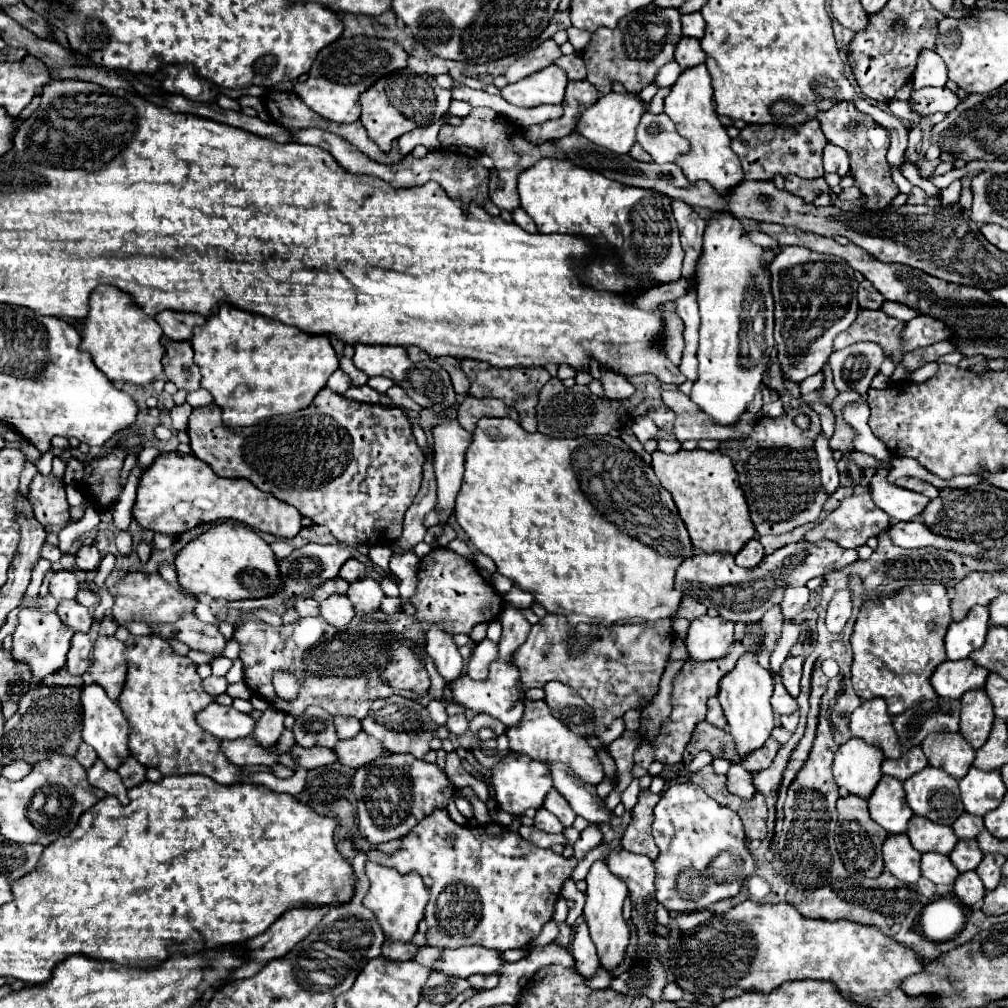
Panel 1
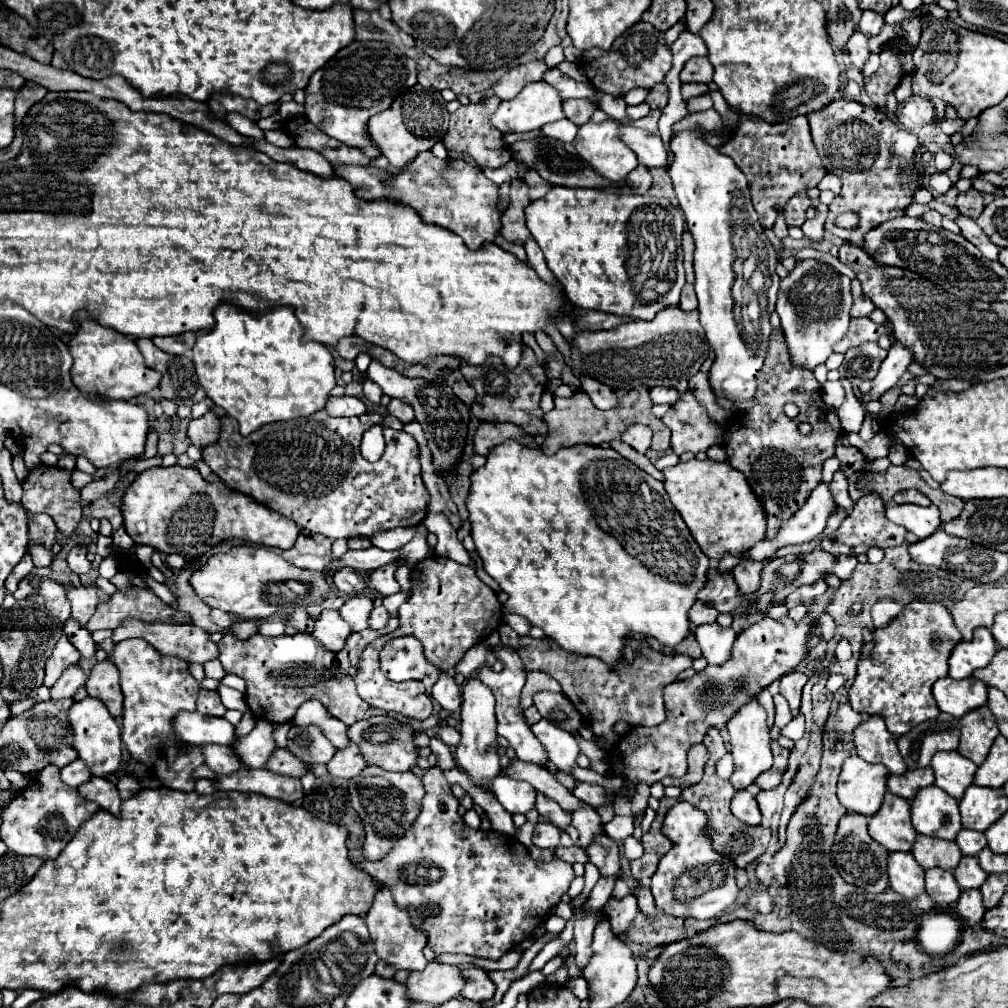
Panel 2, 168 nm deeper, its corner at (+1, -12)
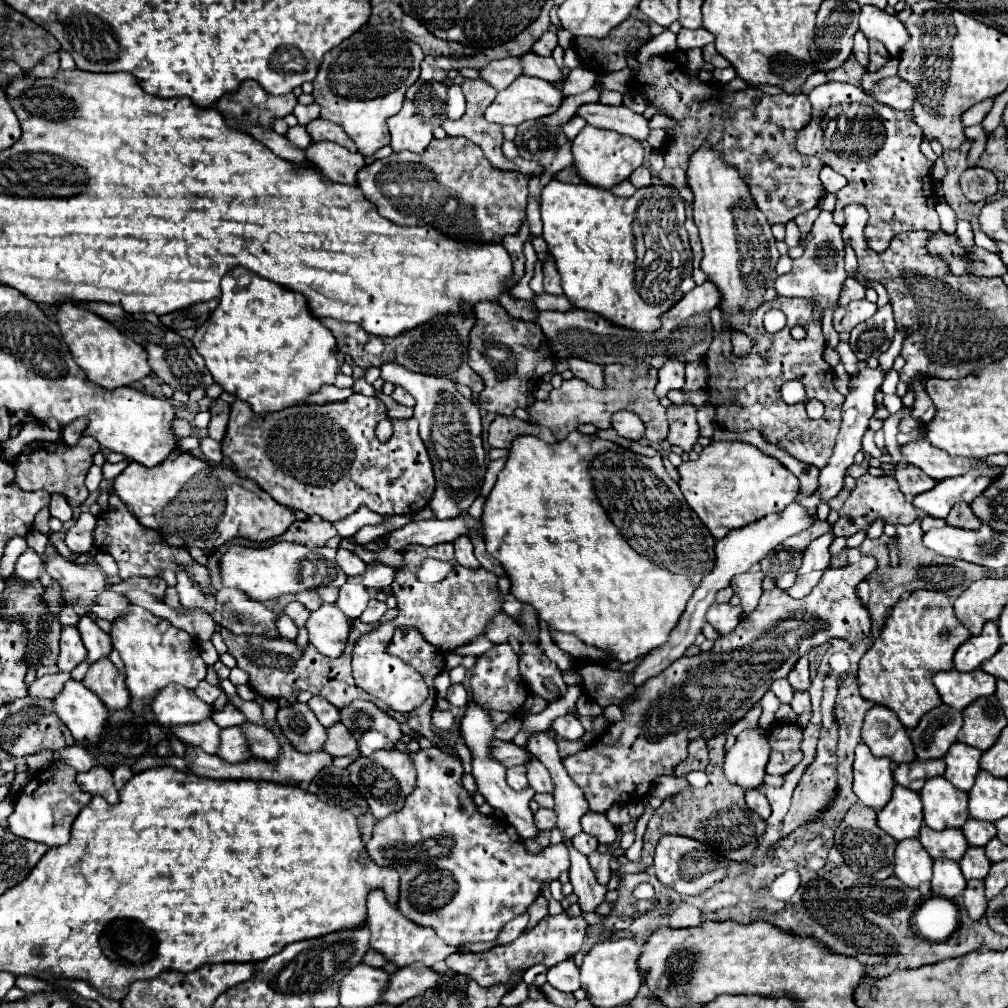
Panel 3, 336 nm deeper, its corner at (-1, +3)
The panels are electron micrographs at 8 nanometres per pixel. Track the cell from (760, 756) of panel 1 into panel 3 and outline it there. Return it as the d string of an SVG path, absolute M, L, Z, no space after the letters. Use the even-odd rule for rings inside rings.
M783 724L775 726L767 732L769 744L771 744L771 758L767 762L767 774L781 776L787 774L795 764L801 762L801 750L799 742L803 738L803 732L795 724Z

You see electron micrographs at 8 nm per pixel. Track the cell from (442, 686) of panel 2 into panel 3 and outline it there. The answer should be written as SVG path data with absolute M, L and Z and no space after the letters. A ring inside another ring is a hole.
M451 684L451 686L449 686L449 690L447 690L447 700L449 700L451 706L457 706L457 708L461 708L461 706L465 706L465 704L469 702L467 692L465 692L465 688L463 688L461 684Z

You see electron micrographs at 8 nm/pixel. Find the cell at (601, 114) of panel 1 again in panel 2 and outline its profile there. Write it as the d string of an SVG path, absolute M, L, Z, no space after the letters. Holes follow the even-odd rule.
M617 121L581 125L573 145L579 157L611 183L623 183L639 165L637 155L619 139Z

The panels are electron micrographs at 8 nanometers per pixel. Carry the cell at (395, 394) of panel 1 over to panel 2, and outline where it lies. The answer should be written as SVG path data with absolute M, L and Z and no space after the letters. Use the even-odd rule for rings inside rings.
M391 399L387 411L389 411L393 417L397 417L401 423L411 423L411 421L415 419L413 409L411 409L407 403L403 403L401 399Z

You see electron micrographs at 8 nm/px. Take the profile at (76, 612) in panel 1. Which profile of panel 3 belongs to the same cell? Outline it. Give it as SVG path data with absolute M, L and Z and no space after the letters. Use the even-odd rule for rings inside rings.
M81 616L77 622L77 630L81 634L81 640L89 652L89 658L95 662L103 656L109 656L111 652L111 638L105 634L89 616Z

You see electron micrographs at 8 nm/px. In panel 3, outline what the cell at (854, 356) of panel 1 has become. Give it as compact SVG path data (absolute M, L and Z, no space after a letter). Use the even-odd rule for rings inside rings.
M887 304L879 308L875 316L871 316L871 320L851 330L849 346L859 360L867 360L871 356L879 358L889 348L893 334L895 334L895 320L893 320L891 304Z

